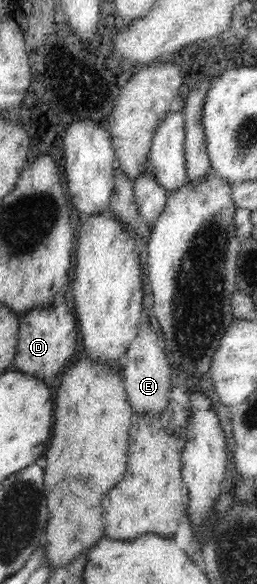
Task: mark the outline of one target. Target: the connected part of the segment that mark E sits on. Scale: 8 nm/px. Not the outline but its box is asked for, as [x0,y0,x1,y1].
[122,318,173,421]

